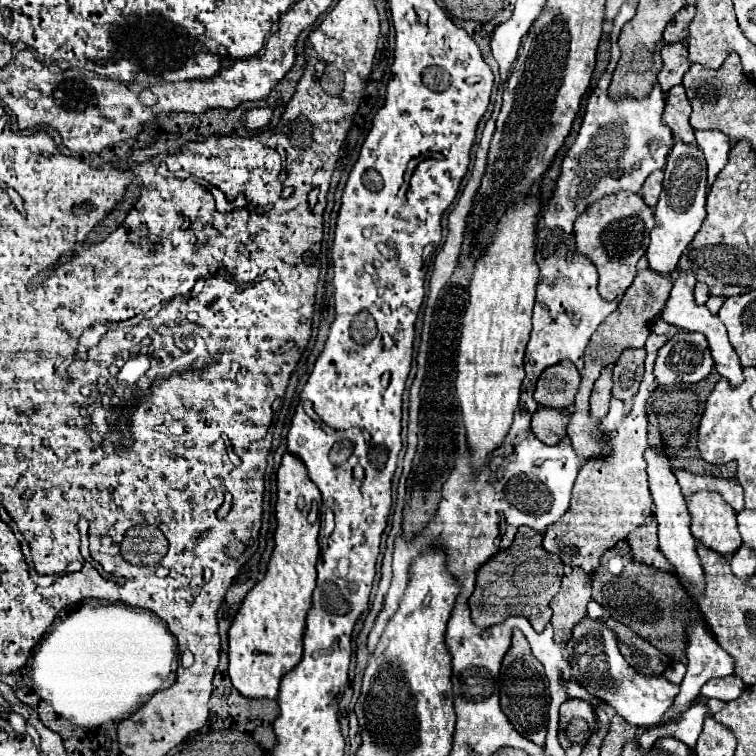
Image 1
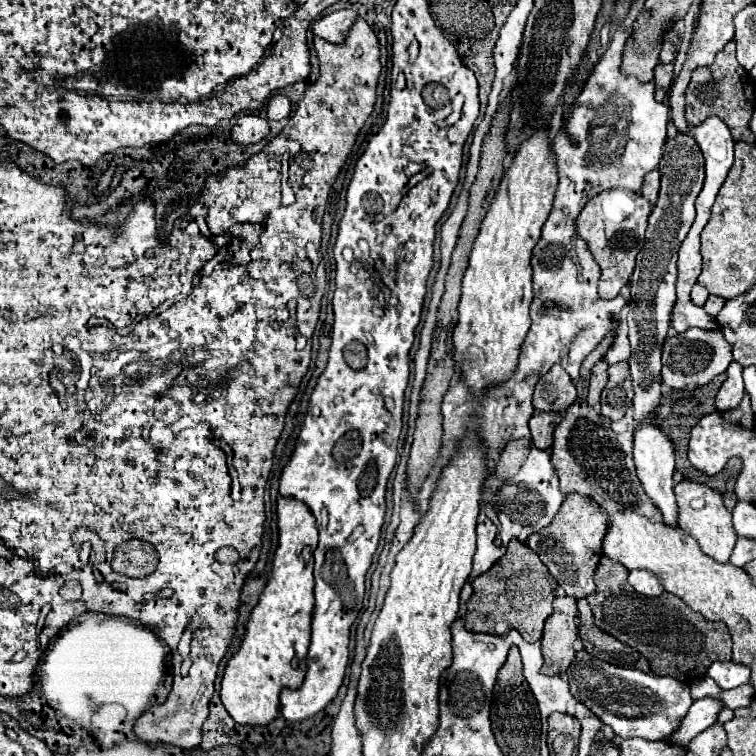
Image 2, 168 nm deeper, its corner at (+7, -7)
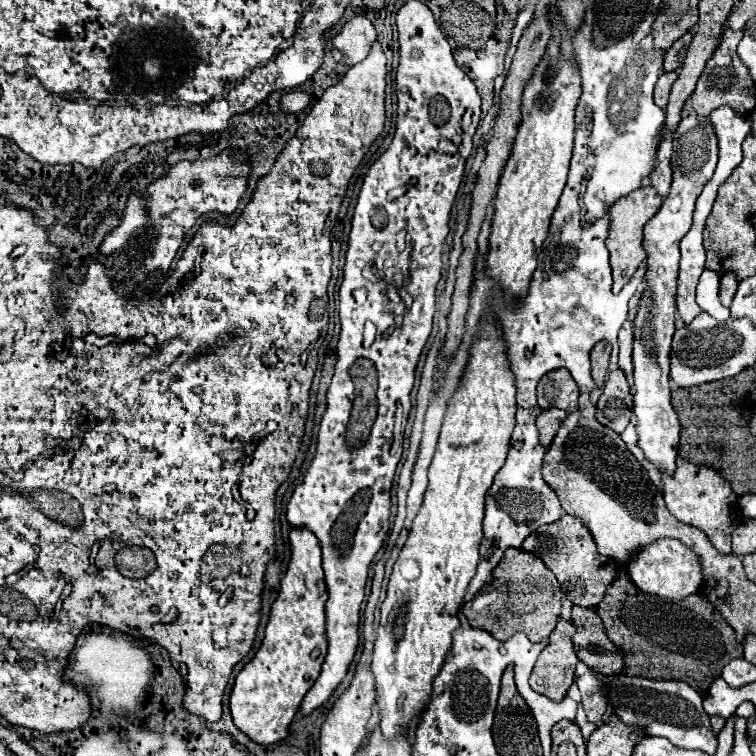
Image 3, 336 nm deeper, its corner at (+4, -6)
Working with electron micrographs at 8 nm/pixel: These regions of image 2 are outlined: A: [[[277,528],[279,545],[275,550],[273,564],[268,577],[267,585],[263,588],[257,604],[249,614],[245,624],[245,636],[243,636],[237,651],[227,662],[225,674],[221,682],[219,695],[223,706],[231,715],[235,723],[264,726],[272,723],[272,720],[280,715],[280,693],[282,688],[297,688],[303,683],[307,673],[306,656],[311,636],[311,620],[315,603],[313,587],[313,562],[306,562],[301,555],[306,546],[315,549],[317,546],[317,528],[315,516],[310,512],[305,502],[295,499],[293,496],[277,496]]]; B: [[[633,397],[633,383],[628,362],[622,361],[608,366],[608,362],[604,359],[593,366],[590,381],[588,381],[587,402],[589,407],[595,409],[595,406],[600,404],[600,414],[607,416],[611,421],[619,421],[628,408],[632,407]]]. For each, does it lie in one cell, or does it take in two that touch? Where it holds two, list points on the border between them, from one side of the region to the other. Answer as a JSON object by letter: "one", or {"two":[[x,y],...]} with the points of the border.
{"A":"one","B":{"two":[[609,366],[607,369],[607,381],[599,396],[600,403]]}}

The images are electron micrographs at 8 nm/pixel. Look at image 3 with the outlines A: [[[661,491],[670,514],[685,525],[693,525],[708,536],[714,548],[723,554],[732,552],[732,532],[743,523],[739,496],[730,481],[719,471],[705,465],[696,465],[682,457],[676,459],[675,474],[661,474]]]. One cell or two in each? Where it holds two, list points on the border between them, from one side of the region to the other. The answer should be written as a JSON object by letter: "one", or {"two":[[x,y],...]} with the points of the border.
{"A":"one"}

